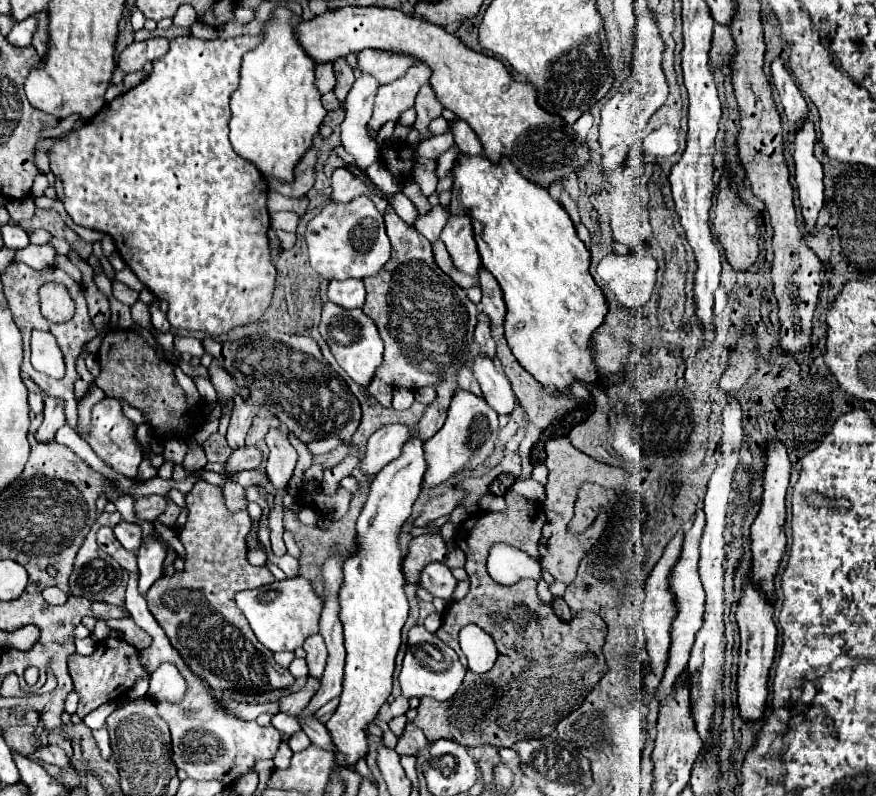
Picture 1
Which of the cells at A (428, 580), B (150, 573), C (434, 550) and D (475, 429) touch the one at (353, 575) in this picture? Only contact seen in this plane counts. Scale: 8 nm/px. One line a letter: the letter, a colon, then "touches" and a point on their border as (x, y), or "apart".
A: apart
B: apart
C: touches (402, 570)
D: touches (425, 462)

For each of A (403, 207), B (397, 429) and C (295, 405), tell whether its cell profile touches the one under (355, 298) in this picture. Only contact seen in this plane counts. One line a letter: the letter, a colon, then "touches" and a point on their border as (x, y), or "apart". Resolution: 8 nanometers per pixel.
A: apart
B: apart
C: apart

